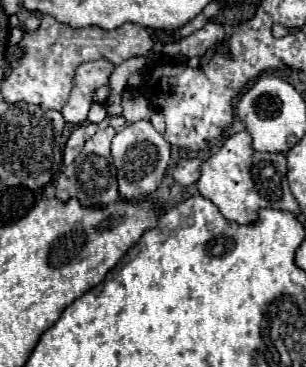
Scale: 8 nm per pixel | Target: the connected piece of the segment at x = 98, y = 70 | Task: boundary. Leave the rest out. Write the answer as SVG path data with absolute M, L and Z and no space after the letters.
M97 59L97 61L89 61L77 67L75 71L75 83L69 95L69 101L65 103L63 111L65 113L65 121L69 123L85 123L87 121L87 113L89 107L93 105L93 95L95 89L103 87L109 83L109 77L113 73L113 63L107 59Z

